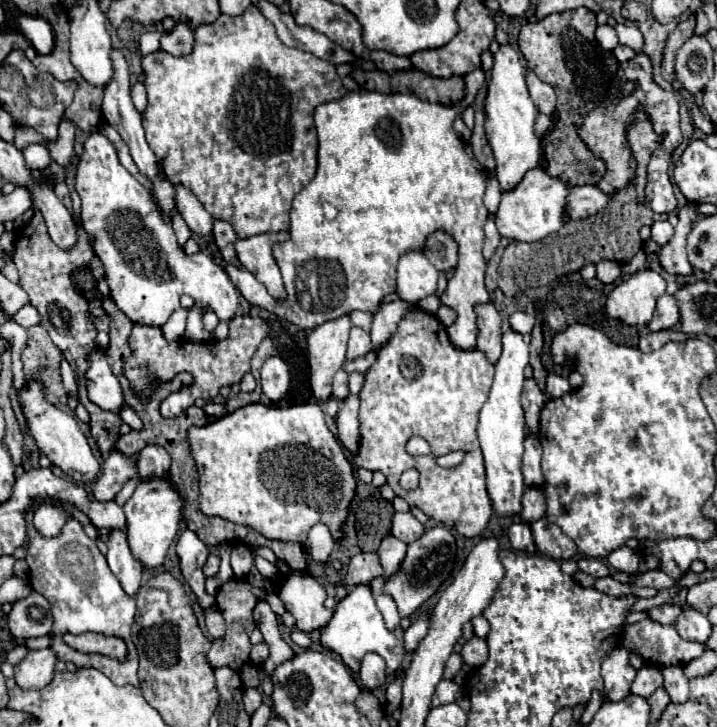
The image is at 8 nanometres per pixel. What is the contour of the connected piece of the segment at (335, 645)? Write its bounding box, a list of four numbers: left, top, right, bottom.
[322,585,404,675]

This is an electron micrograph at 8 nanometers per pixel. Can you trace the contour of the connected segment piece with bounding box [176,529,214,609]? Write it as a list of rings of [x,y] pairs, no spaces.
[[[182,529],[178,533],[178,541],[176,541],[176,555],[180,559],[182,577],[190,585],[194,595],[198,597],[200,605],[204,609],[214,605],[214,597],[208,595],[206,589],[204,589],[204,579],[206,577],[202,573],[202,565],[206,563],[206,557],[208,557],[208,547],[196,537],[194,531]]]

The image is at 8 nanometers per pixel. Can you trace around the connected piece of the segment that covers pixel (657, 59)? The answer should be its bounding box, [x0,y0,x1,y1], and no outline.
[640,19,677,89]

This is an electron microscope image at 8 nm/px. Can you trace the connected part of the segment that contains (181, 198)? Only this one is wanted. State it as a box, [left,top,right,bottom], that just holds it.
[176,185,212,243]

